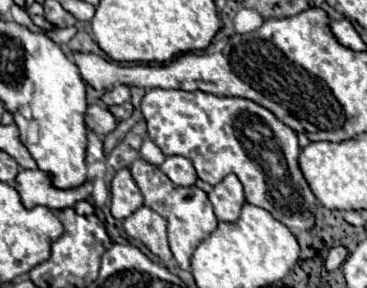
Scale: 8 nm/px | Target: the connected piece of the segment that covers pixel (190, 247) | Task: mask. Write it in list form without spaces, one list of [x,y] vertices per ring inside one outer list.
[[[139,158],[131,164],[131,176],[135,180],[135,184],[139,186],[145,204],[149,208],[153,208],[157,214],[161,214],[169,224],[167,224],[167,234],[169,234],[169,246],[171,252],[175,256],[175,260],[179,262],[179,266],[183,270],[189,270],[189,260],[193,250],[199,246],[201,240],[205,240],[215,228],[217,228],[217,218],[211,206],[211,200],[207,198],[207,194],[197,188],[197,186],[175,186],[163,172],[159,166],[149,164],[147,160]]]

